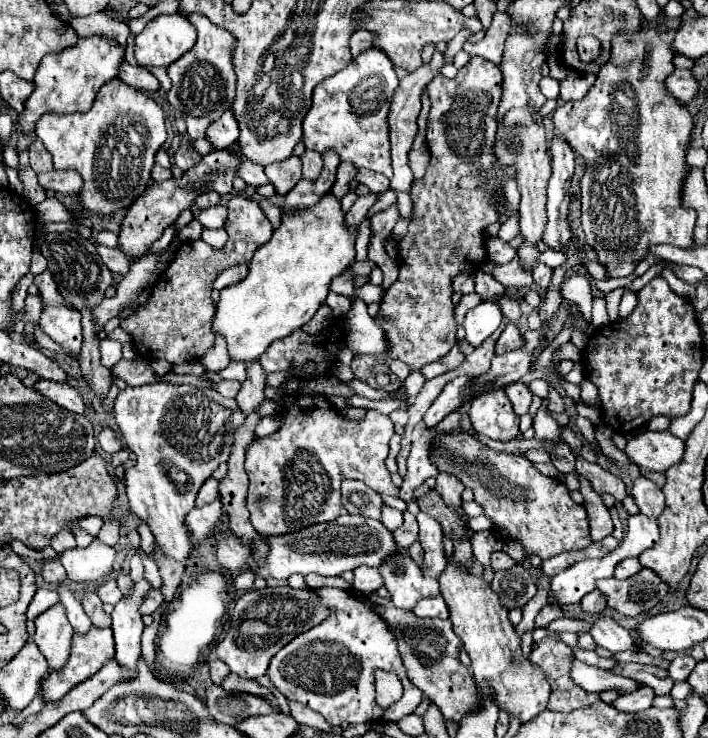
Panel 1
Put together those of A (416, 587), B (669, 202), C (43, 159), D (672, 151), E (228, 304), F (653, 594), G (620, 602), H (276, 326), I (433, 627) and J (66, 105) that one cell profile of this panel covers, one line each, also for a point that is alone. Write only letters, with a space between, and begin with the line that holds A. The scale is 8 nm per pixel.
A
B D
C
E H
F G
I
J

